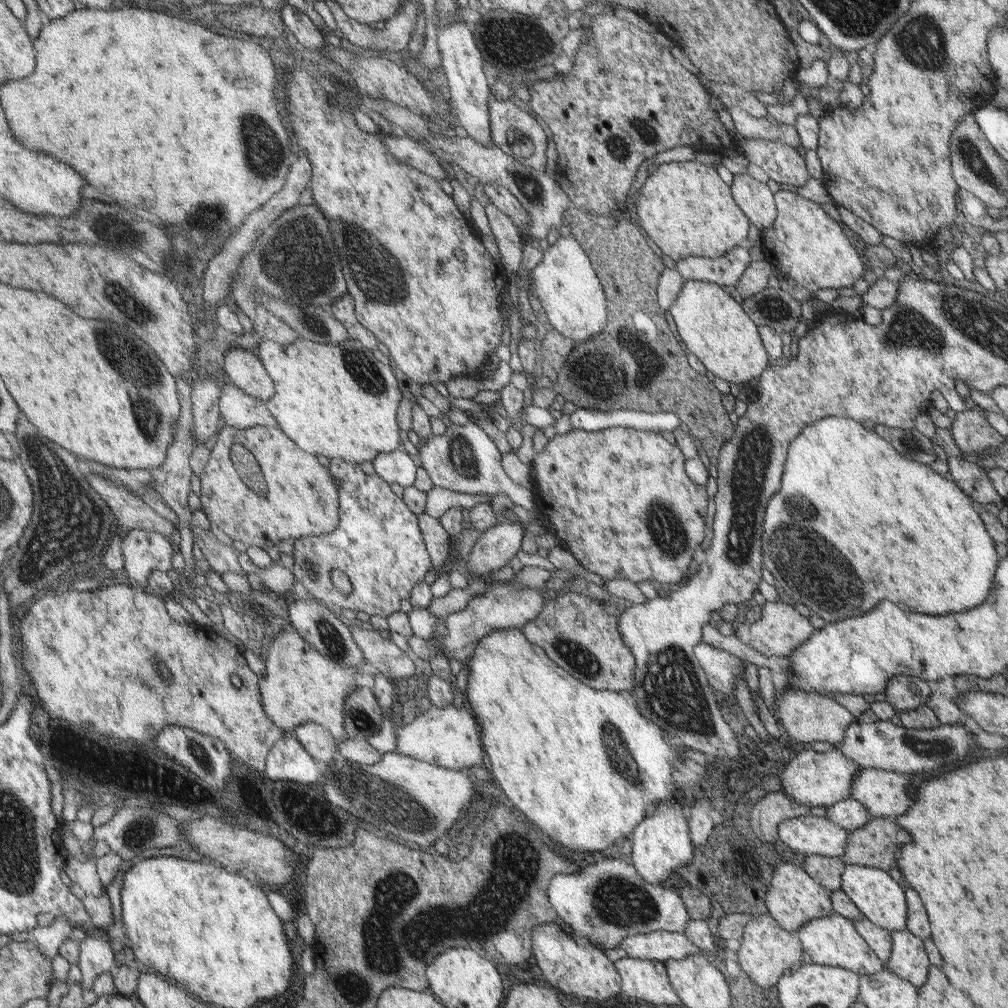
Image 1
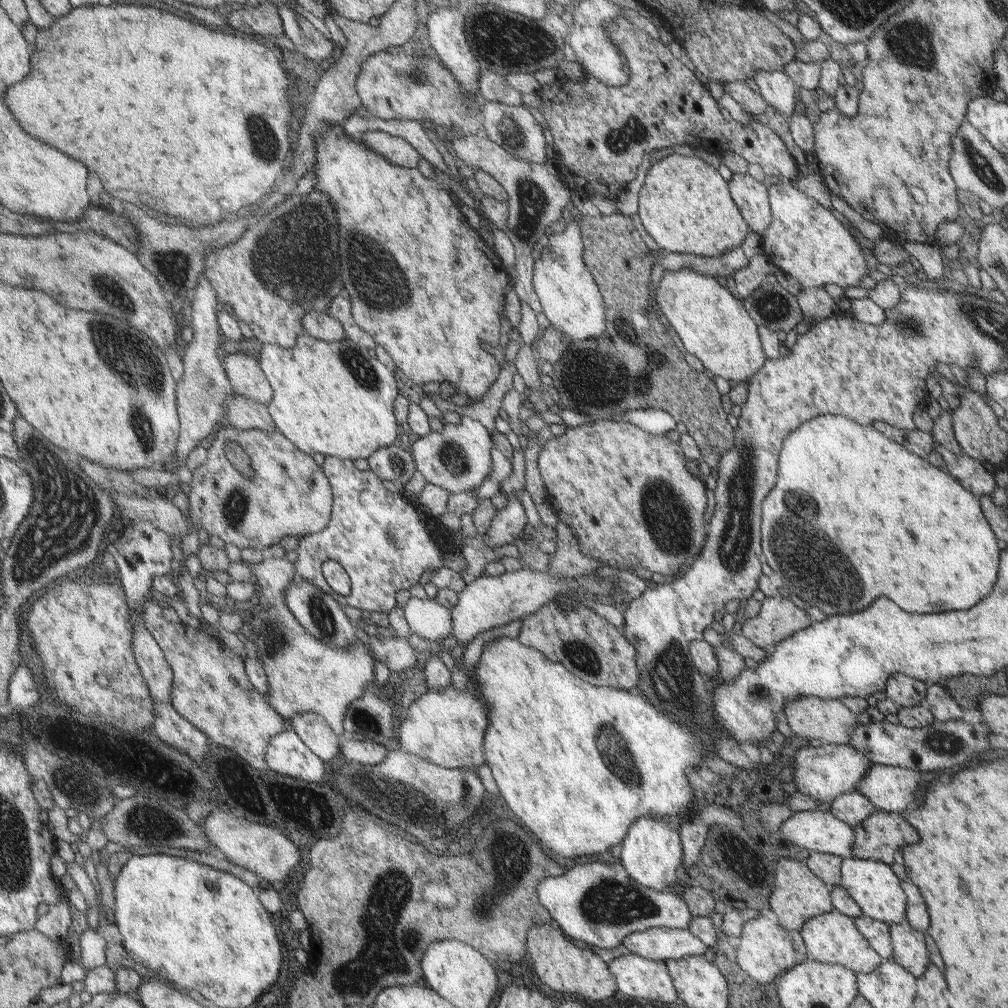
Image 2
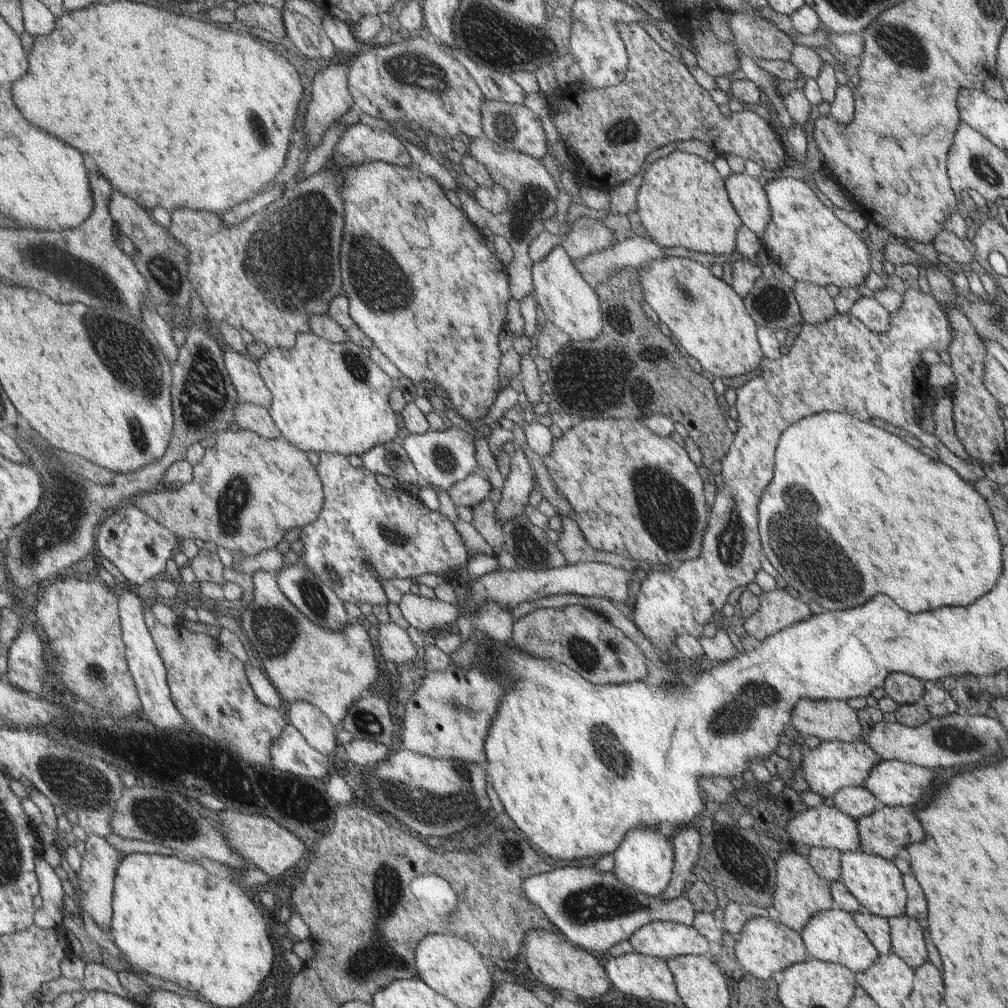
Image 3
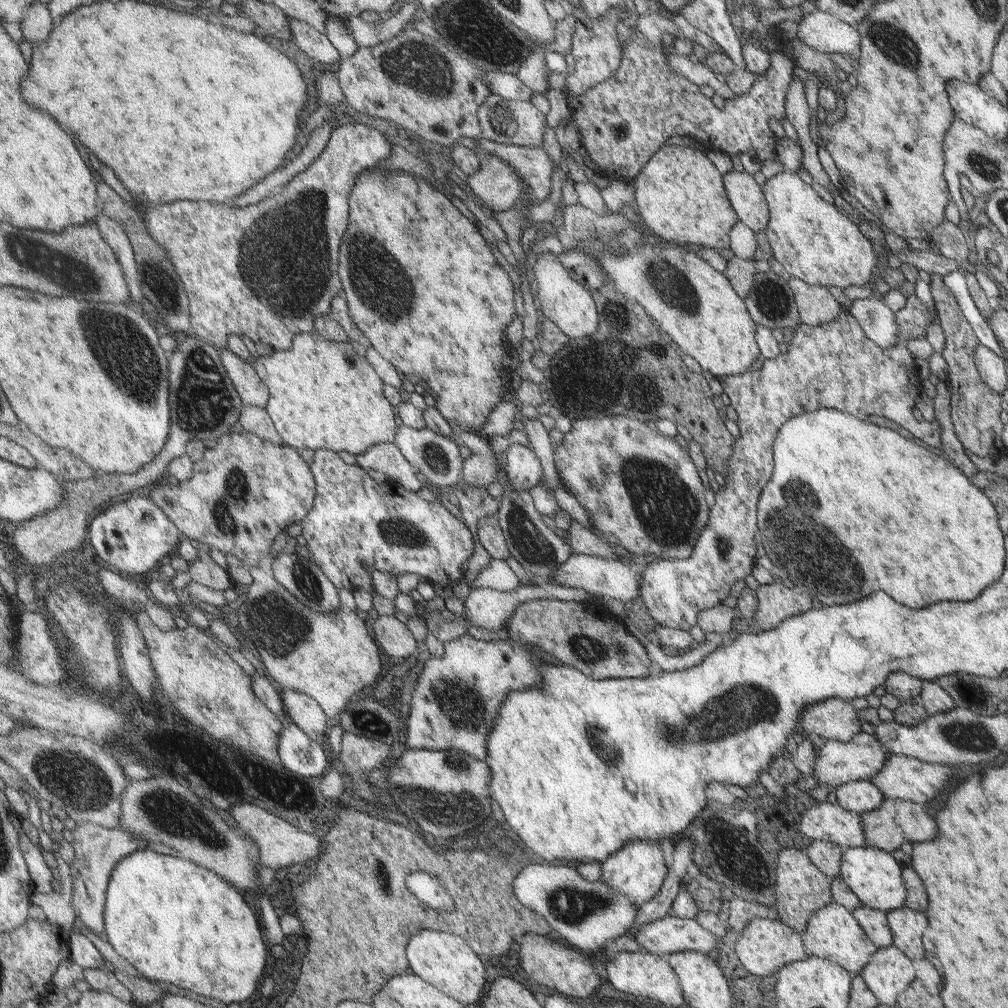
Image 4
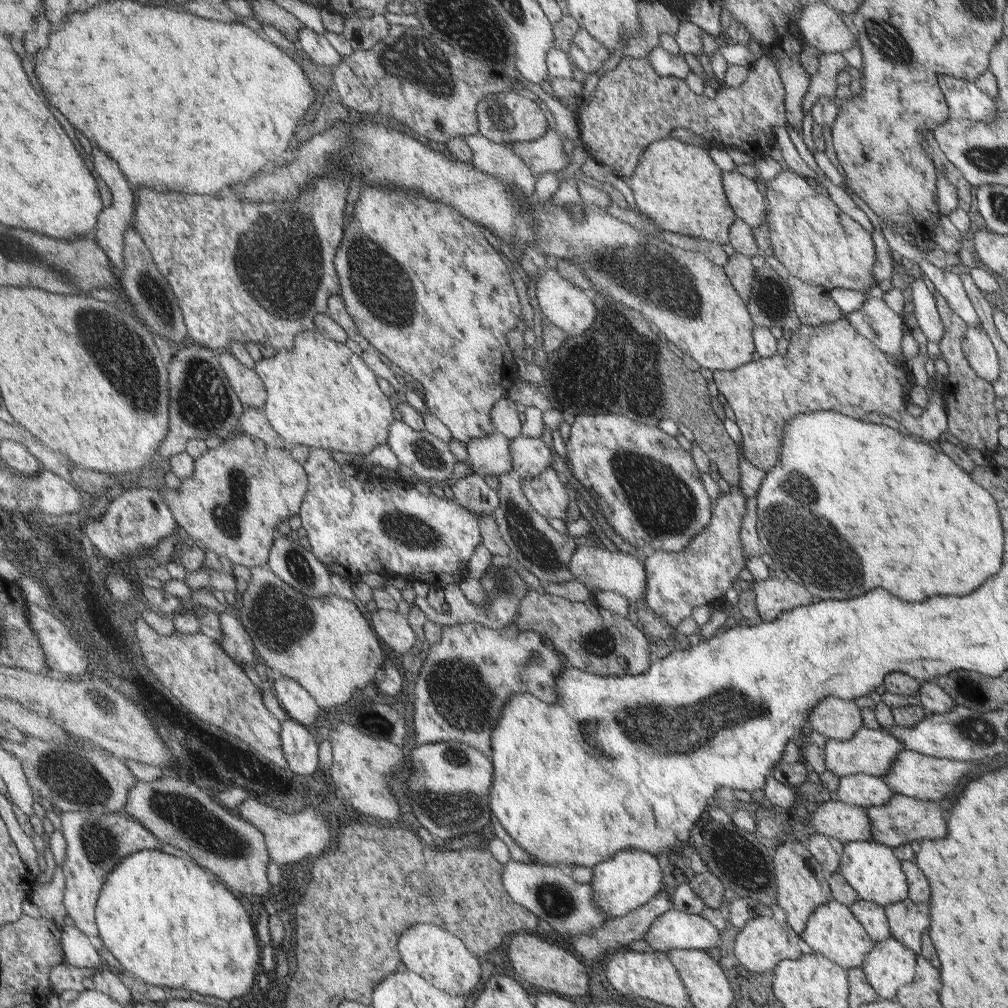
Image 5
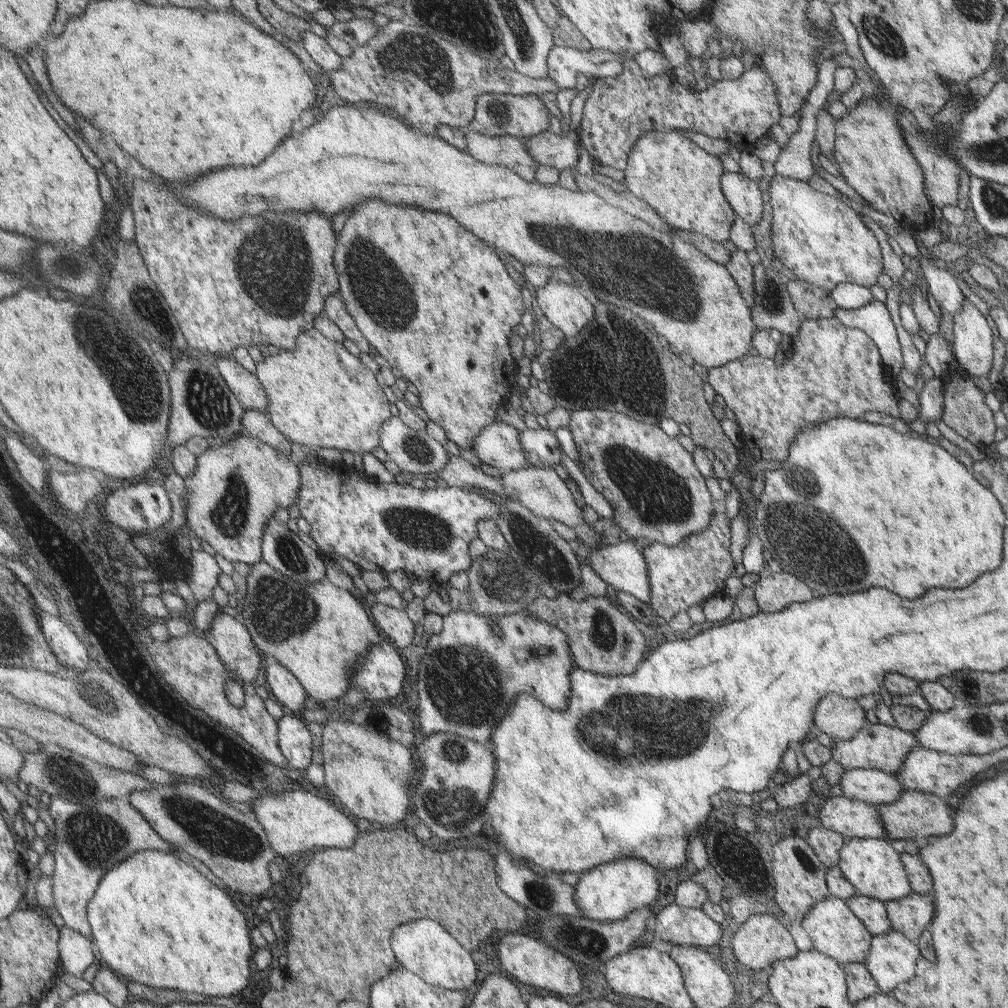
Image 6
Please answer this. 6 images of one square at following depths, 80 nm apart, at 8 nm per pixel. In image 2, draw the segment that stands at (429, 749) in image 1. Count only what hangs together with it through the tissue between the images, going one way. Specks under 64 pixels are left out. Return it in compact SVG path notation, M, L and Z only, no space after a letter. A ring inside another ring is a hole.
M452 684L441 688L441 690L429 690L417 693L415 701L409 704L407 714L403 719L403 724L399 724L397 732L397 742L403 752L408 755L415 755L424 761L435 763L440 767L449 770L459 768L473 769L486 762L485 749L485 732L487 726L487 706L485 700L472 690L469 684L463 690L456 689Z

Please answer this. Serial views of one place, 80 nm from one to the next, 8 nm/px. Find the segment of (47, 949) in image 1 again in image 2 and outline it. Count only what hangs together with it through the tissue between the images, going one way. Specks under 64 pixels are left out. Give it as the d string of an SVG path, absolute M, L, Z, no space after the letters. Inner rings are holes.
M65 898L61 904L49 904L49 910L43 915L37 917L35 930L43 932L51 940L59 940L66 943L71 930L72 909L68 898Z

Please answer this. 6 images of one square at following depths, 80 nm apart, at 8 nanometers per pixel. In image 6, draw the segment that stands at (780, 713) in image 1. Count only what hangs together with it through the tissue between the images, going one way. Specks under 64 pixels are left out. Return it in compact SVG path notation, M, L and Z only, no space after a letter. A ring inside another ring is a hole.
M835 694L827 696L815 712L815 726L833 741L854 739L865 722L863 708L855 700L845 700Z

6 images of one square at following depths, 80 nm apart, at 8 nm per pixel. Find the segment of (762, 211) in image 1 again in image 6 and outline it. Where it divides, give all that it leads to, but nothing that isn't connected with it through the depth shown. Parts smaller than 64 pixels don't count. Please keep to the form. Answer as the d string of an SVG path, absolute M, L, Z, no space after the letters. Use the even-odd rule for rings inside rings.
M726 172L721 177L721 190L736 217L741 218L749 227L759 222L763 204L755 182L740 172Z

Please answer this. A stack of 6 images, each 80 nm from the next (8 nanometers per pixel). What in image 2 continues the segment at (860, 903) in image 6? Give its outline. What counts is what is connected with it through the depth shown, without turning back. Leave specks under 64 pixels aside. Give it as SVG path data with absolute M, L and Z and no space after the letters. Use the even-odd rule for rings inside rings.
M863 914L859 915L853 921L855 928L869 943L869 946L880 956L881 960L891 960L893 944L890 939L888 926Z

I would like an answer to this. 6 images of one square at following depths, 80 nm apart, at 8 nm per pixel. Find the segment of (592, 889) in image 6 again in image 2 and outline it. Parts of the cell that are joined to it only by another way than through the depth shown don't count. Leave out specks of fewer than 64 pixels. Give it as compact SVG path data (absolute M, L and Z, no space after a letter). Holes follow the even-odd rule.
M641 818L630 827L627 838L623 840L619 862L632 879L656 891L667 891L675 881L677 868L683 860L683 844L678 829L667 826L663 819Z

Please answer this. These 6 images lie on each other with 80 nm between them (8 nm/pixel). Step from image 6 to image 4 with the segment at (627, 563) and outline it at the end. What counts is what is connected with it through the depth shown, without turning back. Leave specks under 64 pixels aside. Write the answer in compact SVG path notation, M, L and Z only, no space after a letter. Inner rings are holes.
M571 554L563 564L560 564L552 572L549 583L570 589L581 589L592 597L615 598L615 600L625 603L627 600L636 599L638 593L638 586L635 581L636 574L636 568L629 568L629 565L627 566L619 560Z

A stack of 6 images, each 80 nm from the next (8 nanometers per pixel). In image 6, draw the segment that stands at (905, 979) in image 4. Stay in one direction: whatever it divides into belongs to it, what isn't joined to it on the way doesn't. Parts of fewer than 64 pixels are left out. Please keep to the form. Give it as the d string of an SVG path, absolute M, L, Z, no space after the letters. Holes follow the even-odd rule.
M897 930L875 936L864 965L878 986L878 993L888 994L899 984L907 982L915 972L915 960L920 956L915 942Z

